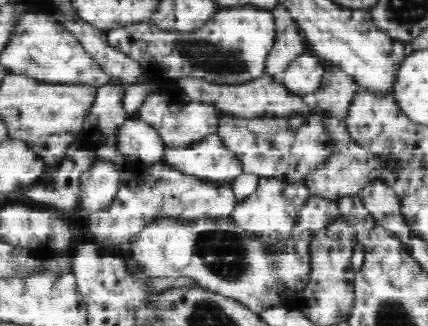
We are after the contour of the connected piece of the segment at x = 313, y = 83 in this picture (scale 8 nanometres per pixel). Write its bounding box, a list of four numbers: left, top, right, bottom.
[278,53,324,96]

